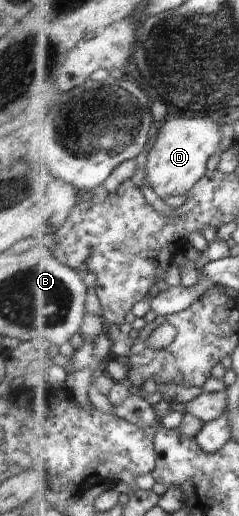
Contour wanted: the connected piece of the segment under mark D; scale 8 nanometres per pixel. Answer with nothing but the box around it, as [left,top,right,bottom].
[146,117,222,199]

